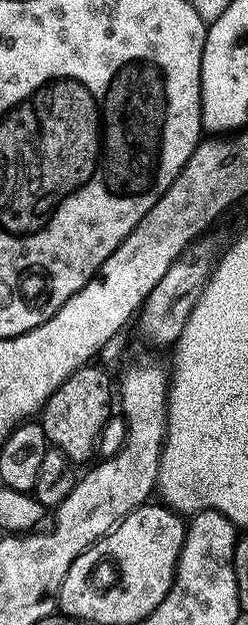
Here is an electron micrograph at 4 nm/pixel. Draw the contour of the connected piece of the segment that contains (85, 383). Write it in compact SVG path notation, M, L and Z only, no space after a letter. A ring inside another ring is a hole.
M85 366L70 374L70 378L50 394L38 416L49 445L76 466L87 465L93 459L91 456L97 455L100 432L114 412L114 380L102 369L92 367Z

